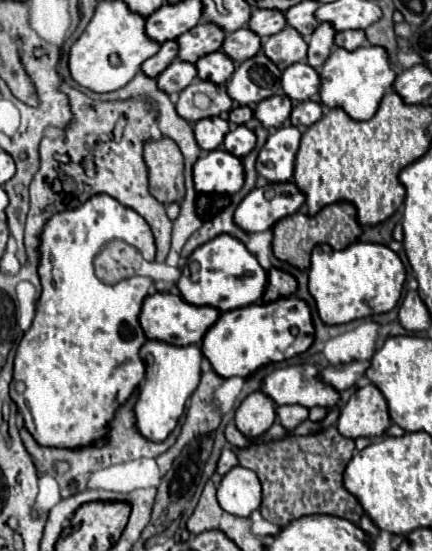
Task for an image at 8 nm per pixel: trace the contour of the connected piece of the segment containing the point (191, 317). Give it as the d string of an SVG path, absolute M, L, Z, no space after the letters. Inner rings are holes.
M155 291L153 295L147 295L143 301L143 309L139 315L139 323L145 331L147 339L159 339L171 345L199 345L203 341L203 335L207 333L207 329L219 319L219 311L215 307L203 305L191 305L187 303L183 297L179 295L171 295L171 293L161 293Z

